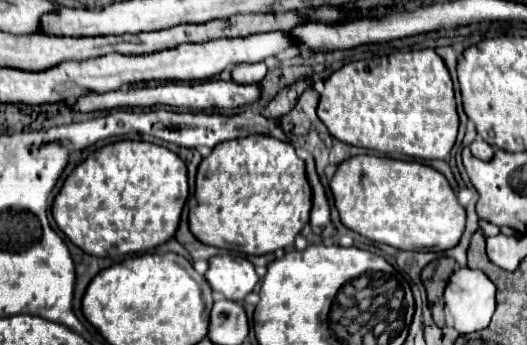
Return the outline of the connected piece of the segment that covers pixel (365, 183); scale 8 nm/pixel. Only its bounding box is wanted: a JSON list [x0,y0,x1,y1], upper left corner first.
[330,155,466,251]

